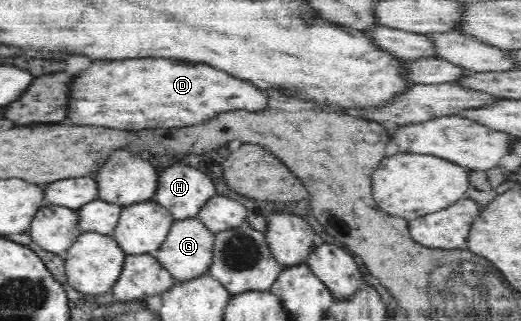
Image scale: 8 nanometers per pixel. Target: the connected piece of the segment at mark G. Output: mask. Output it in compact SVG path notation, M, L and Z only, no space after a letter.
M199 216L174 219L165 240L153 254L177 281L189 280L190 277L207 272L211 264L213 236L214 232L205 226Z

